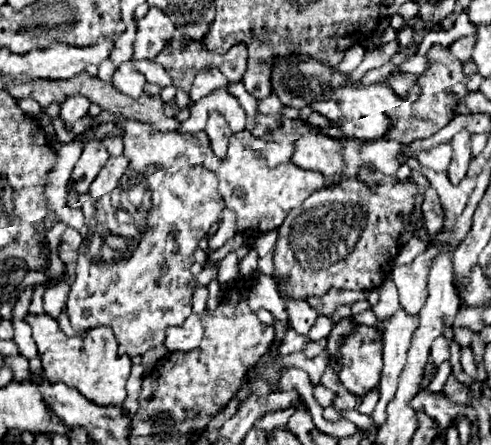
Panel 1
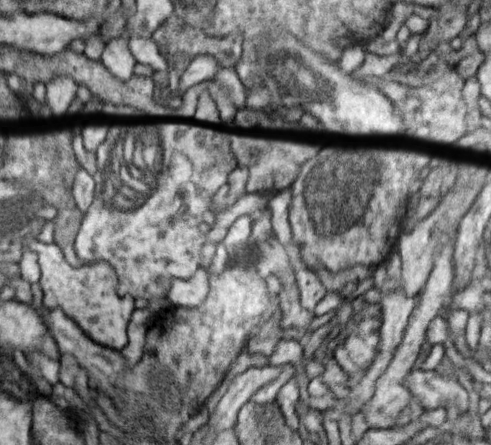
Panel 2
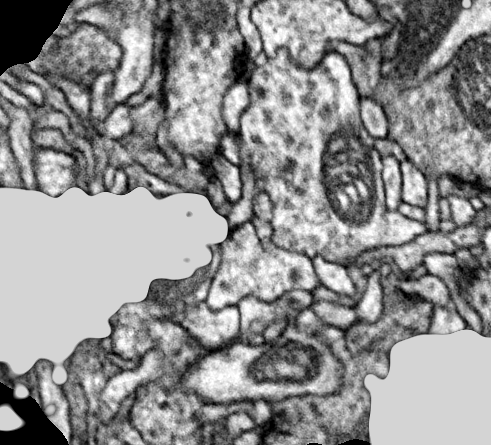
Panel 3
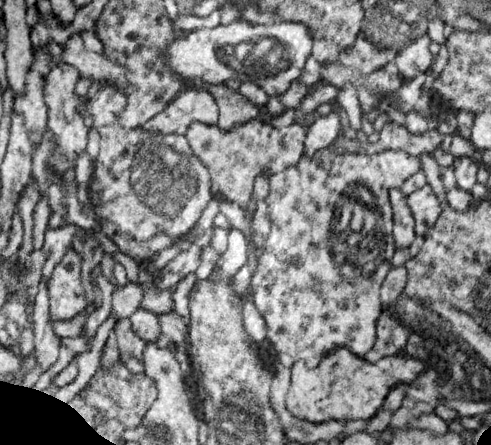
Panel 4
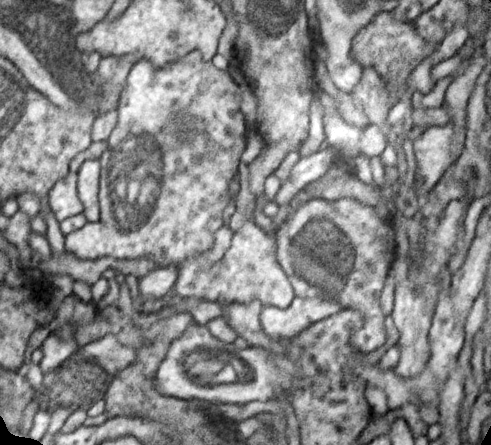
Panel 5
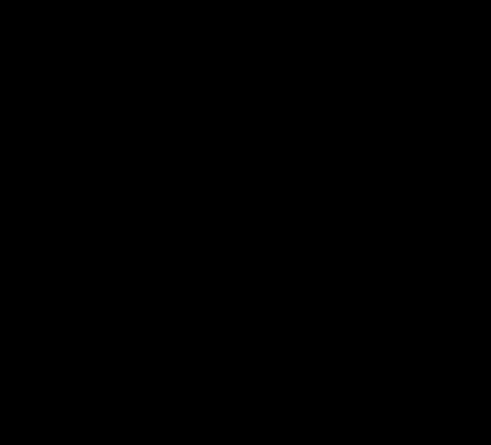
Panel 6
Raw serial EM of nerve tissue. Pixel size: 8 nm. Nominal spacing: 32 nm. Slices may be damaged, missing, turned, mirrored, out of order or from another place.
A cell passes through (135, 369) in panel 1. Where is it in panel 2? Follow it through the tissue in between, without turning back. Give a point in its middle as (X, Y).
(102, 365)

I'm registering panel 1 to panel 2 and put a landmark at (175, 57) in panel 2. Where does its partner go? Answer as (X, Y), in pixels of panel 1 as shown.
(181, 74)

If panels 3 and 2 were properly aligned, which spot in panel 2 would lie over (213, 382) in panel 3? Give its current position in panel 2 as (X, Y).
(370, 112)

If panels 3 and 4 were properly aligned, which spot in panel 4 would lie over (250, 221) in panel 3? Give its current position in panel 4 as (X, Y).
(246, 206)

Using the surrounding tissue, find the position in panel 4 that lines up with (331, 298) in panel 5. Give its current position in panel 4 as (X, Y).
(148, 138)

